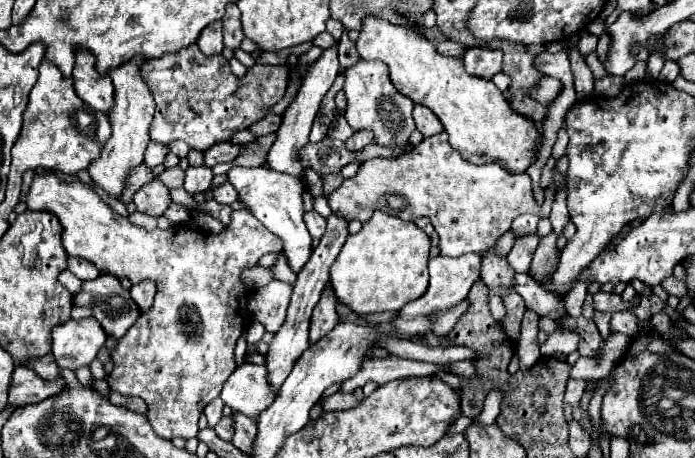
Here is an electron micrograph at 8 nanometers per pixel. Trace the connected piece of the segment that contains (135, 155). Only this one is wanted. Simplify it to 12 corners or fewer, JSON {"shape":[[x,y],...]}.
{"shape":[[135,58],[109,70],[113,134],[87,168],[115,200],[143,162],[155,100]]}

